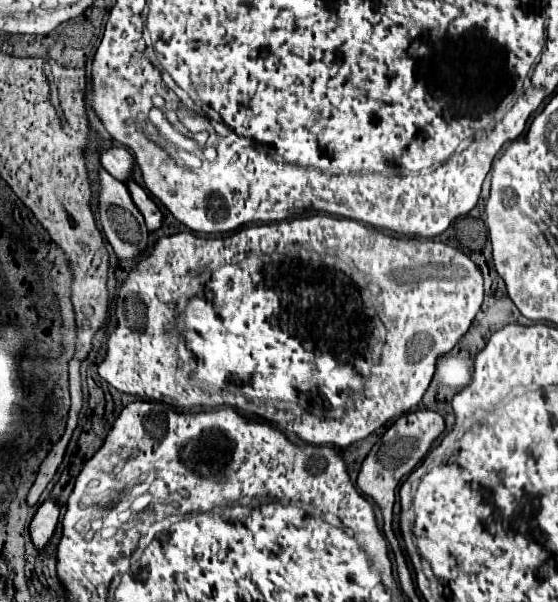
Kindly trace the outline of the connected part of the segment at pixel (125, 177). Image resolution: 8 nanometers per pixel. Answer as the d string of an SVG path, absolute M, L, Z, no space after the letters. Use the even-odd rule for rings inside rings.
M110 148L102 154L102 166L120 182L132 180L134 174L134 158L126 148Z

